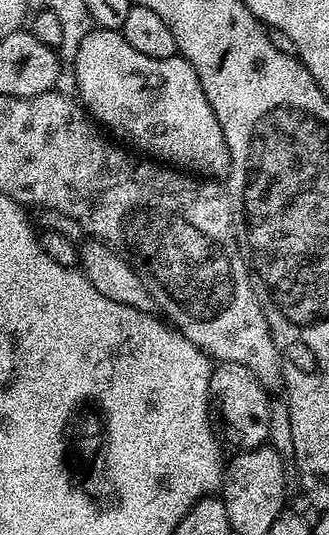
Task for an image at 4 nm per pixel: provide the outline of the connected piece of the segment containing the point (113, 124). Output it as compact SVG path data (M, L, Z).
M93 29L82 38L73 67L77 74L76 95L79 102L89 116L117 140L161 164L199 178L223 181L227 177L228 151L222 125L218 125L218 117L214 109L210 109L210 101L206 101L198 73L179 54L168 59L146 57L146 53L138 53L134 45L124 40L120 31Z

